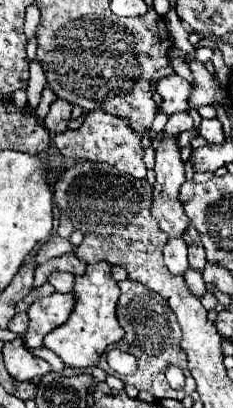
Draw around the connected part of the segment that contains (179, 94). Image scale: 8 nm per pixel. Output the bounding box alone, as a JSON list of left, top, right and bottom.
[158,74,192,116]

